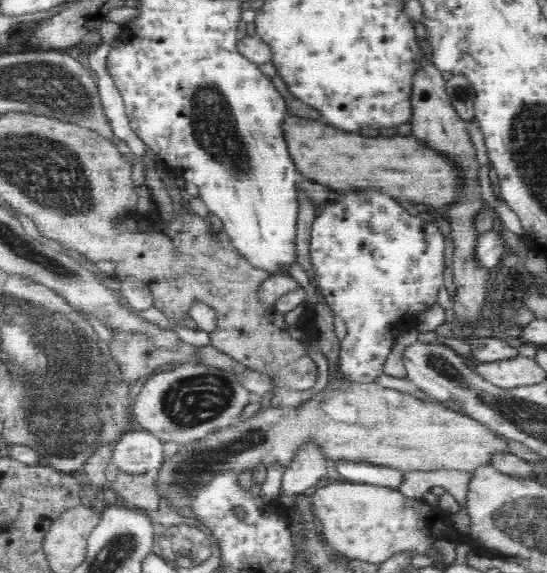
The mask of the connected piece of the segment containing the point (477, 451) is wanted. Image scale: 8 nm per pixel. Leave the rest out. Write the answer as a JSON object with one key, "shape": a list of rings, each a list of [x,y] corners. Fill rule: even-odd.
{"shape":[[[298,197],[300,204],[300,214],[296,227],[296,249],[297,262],[306,272],[309,283],[319,295],[318,302],[315,304],[316,314],[318,314],[319,347],[325,353],[325,358],[333,371],[333,380],[328,385],[313,395],[308,401],[299,408],[281,408],[277,402],[267,410],[259,410],[253,417],[246,419],[245,422],[235,422],[235,426],[223,427],[210,432],[207,438],[191,442],[189,448],[177,450],[175,454],[167,456],[165,462],[159,468],[156,489],[159,490],[160,498],[166,498],[166,503],[173,510],[181,510],[192,504],[192,497],[209,484],[215,476],[221,472],[232,471],[234,474],[243,474],[253,470],[257,464],[283,464],[290,466],[297,452],[303,444],[313,442],[316,448],[325,454],[327,461],[339,463],[340,461],[353,460],[353,463],[379,462],[383,466],[393,466],[393,468],[413,468],[417,471],[432,471],[439,469],[455,469],[459,471],[474,471],[477,467],[490,465],[491,458],[497,451],[511,453],[503,439],[495,436],[493,432],[483,423],[471,418],[469,415],[462,415],[453,411],[442,403],[423,401],[413,395],[397,391],[391,388],[384,388],[377,383],[345,383],[341,380],[340,374],[336,374],[339,366],[340,341],[335,335],[333,310],[325,303],[324,296],[321,295],[320,288],[314,278],[314,270],[310,264],[310,234],[315,218],[317,218],[317,204],[306,198]]]}

